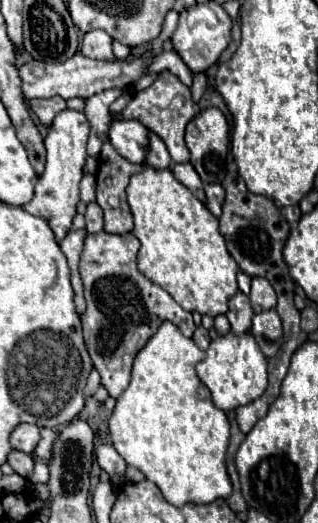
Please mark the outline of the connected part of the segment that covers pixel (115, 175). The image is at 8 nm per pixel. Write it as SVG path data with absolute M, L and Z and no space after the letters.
M103 144L97 172L97 204L105 212L105 232L127 234L133 230L133 218L127 206L125 188L131 174L139 170L141 164L125 160L111 144Z

